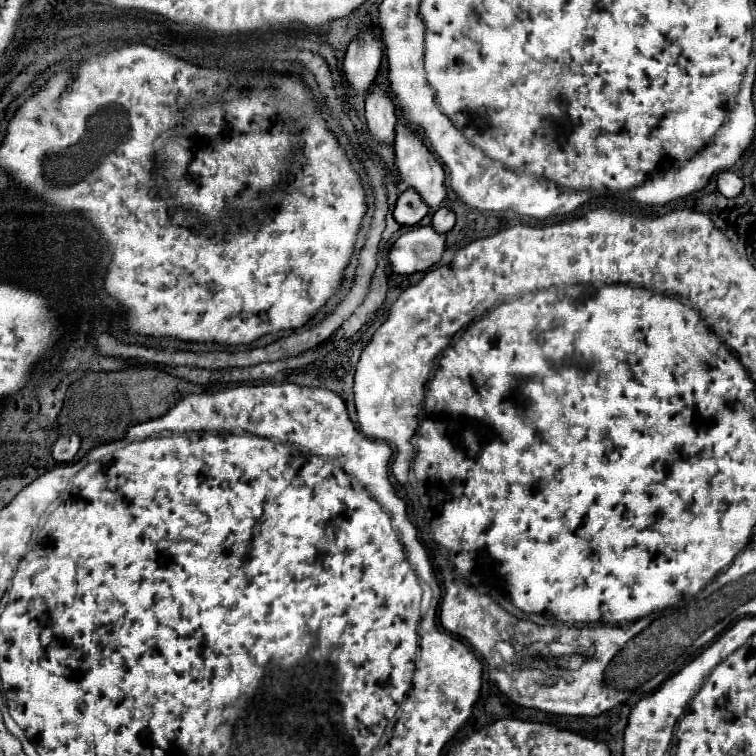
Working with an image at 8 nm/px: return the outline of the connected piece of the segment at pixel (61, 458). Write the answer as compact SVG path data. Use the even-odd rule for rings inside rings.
M68 434L68 436L60 436L56 440L56 444L52 446L52 456L56 462L72 462L76 452L80 448L80 438L78 434Z

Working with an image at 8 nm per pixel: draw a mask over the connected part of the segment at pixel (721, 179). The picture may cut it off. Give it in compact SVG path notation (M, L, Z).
M722 172L718 176L718 190L726 196L726 198L736 198L744 188L742 178L738 178L734 172Z

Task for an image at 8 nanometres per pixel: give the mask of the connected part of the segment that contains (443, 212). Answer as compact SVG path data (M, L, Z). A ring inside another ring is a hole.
M440 208L436 214L434 214L434 220L432 220L432 228L440 234L446 234L448 230L452 230L454 226L454 212L448 210L448 208Z

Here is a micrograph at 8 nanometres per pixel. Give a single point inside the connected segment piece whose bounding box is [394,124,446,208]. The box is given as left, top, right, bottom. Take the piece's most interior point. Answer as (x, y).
(417, 168)

